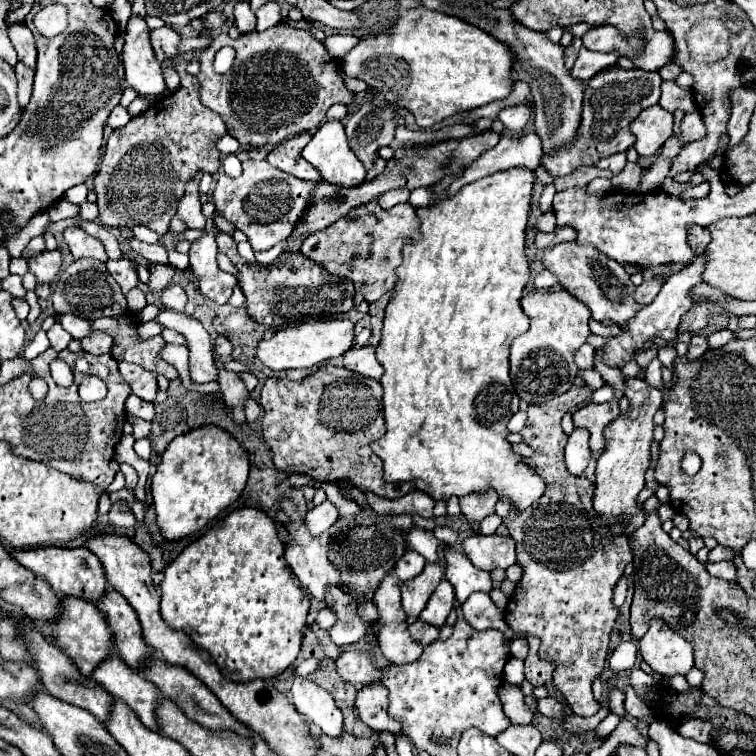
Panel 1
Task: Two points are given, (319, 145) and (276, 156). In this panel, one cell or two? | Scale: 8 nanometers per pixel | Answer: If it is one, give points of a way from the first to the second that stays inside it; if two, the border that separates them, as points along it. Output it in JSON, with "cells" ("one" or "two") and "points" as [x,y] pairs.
{"cells":"two","points":[[312,136],[310,142],[302,150],[302,156],[320,171],[323,179]]}

